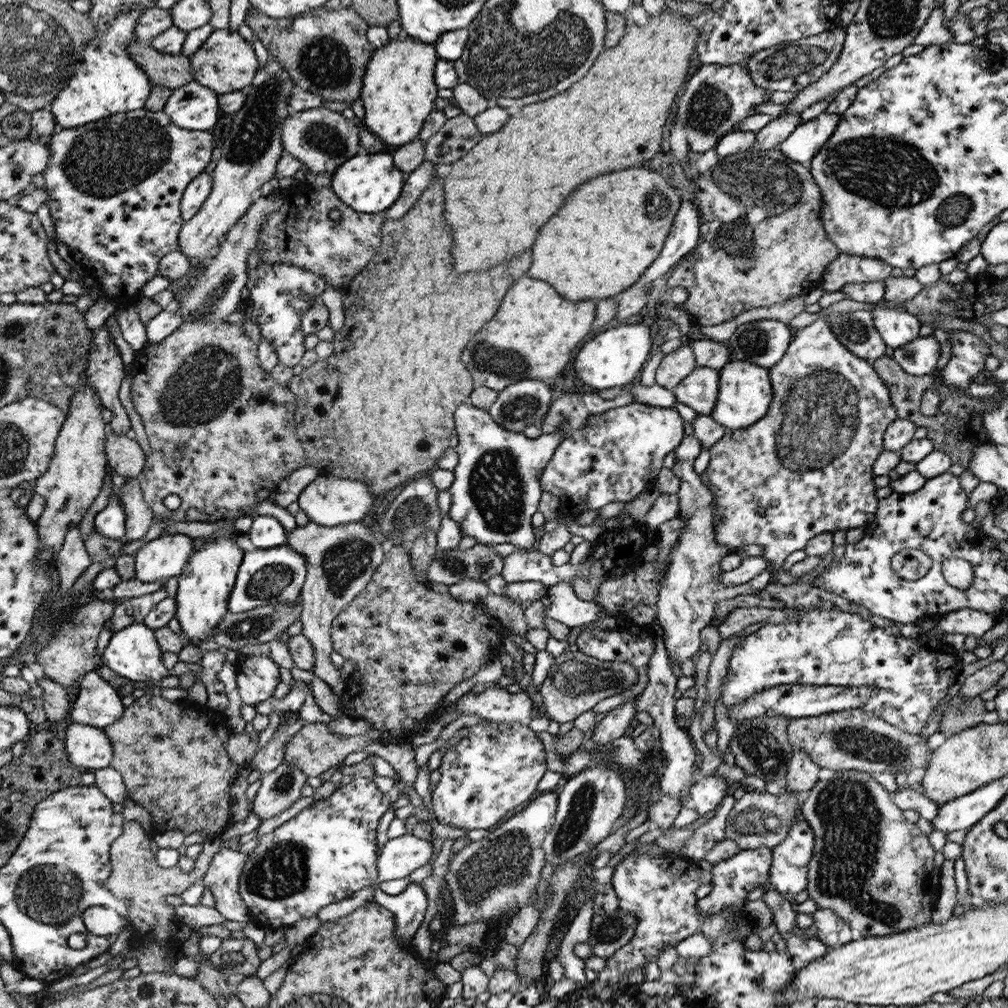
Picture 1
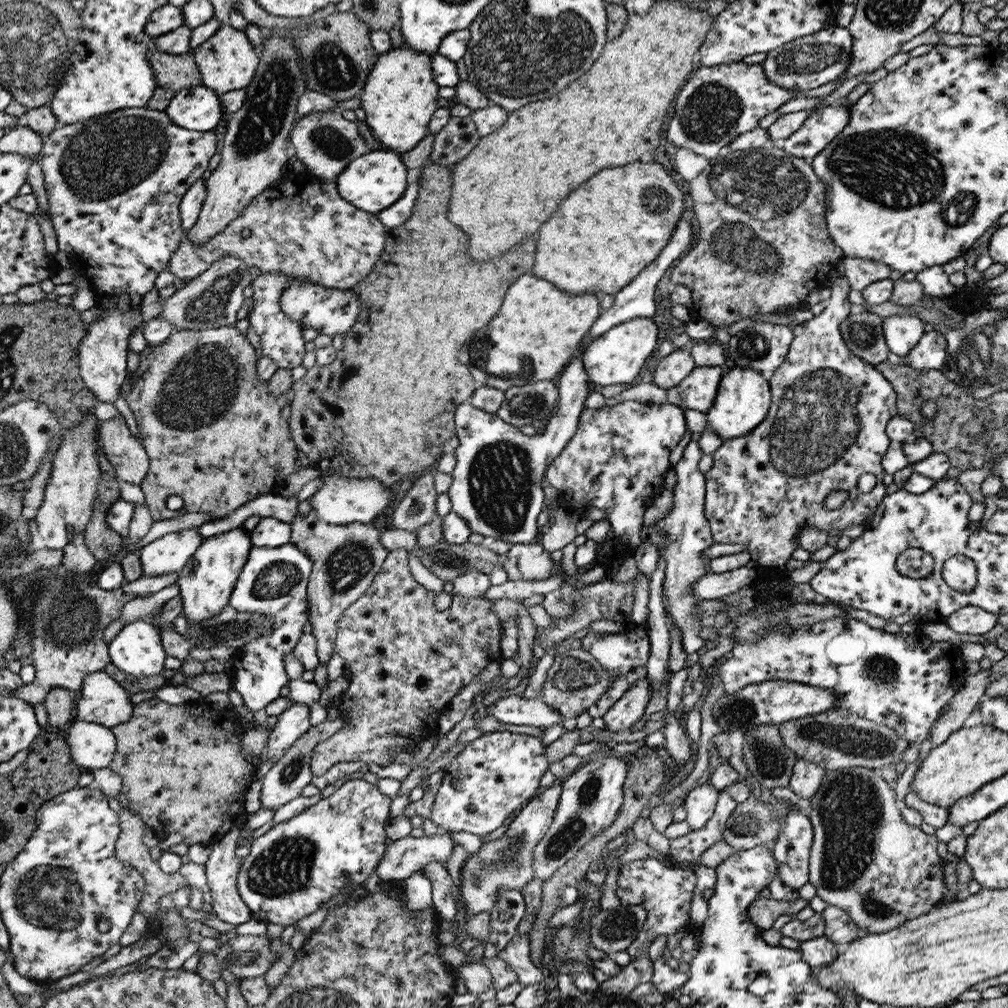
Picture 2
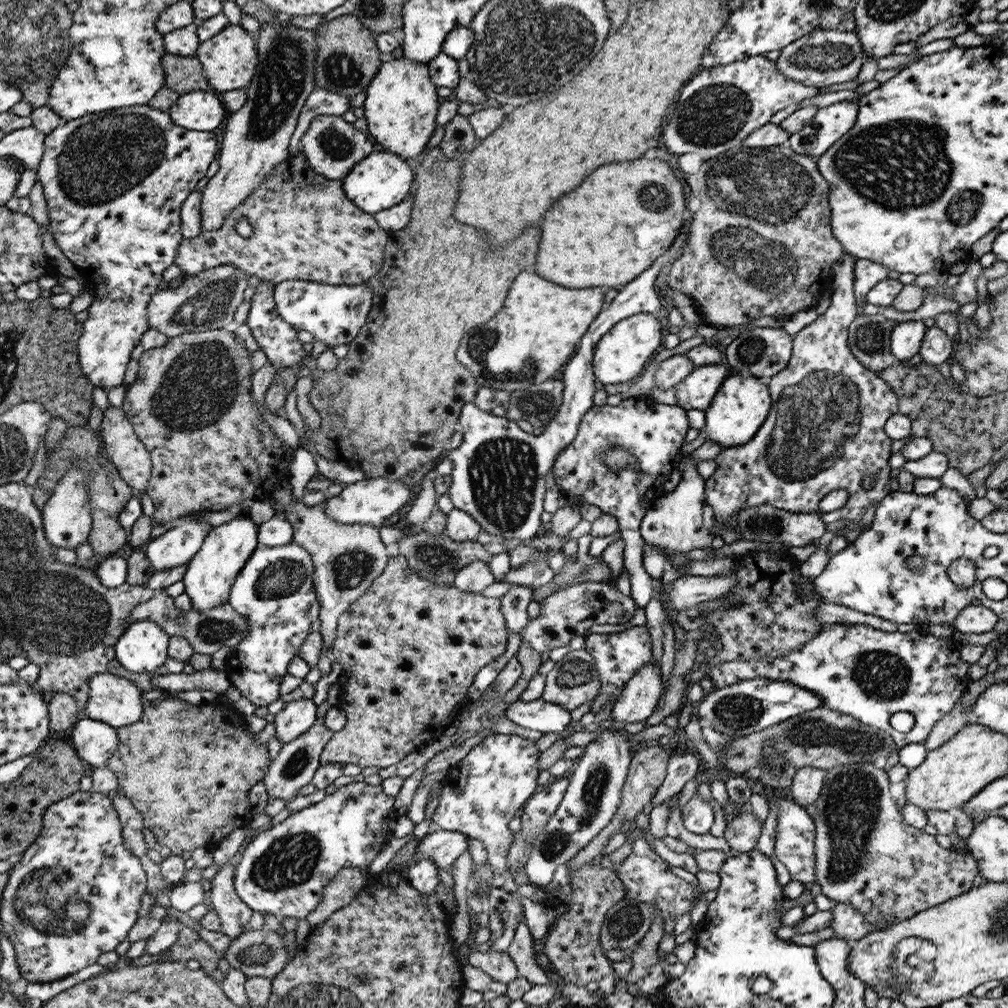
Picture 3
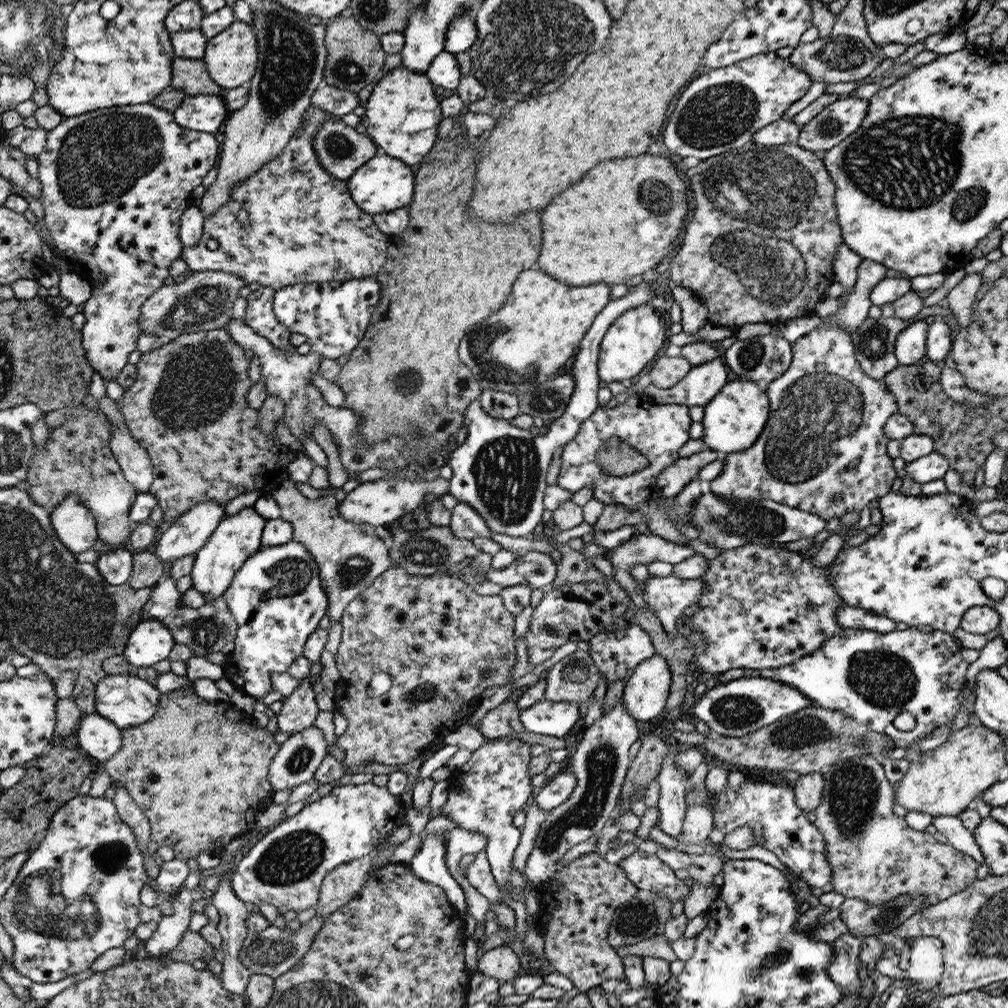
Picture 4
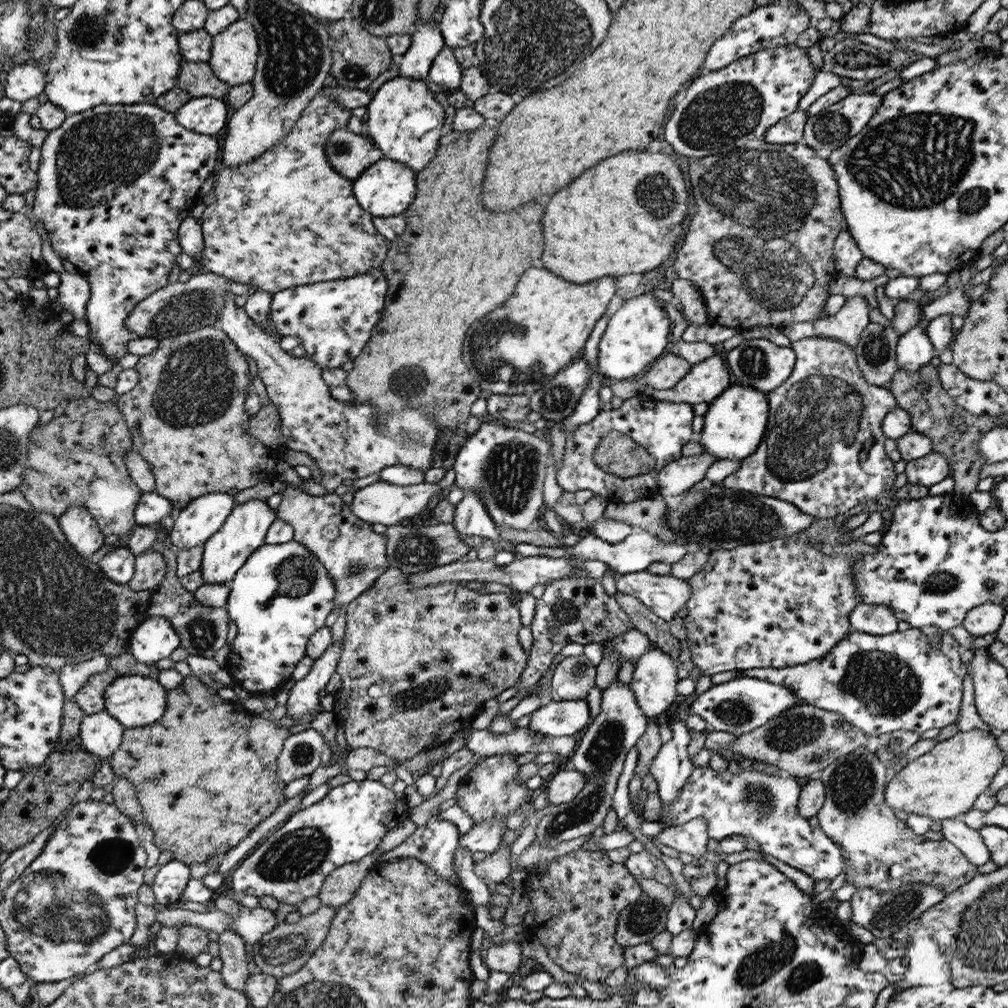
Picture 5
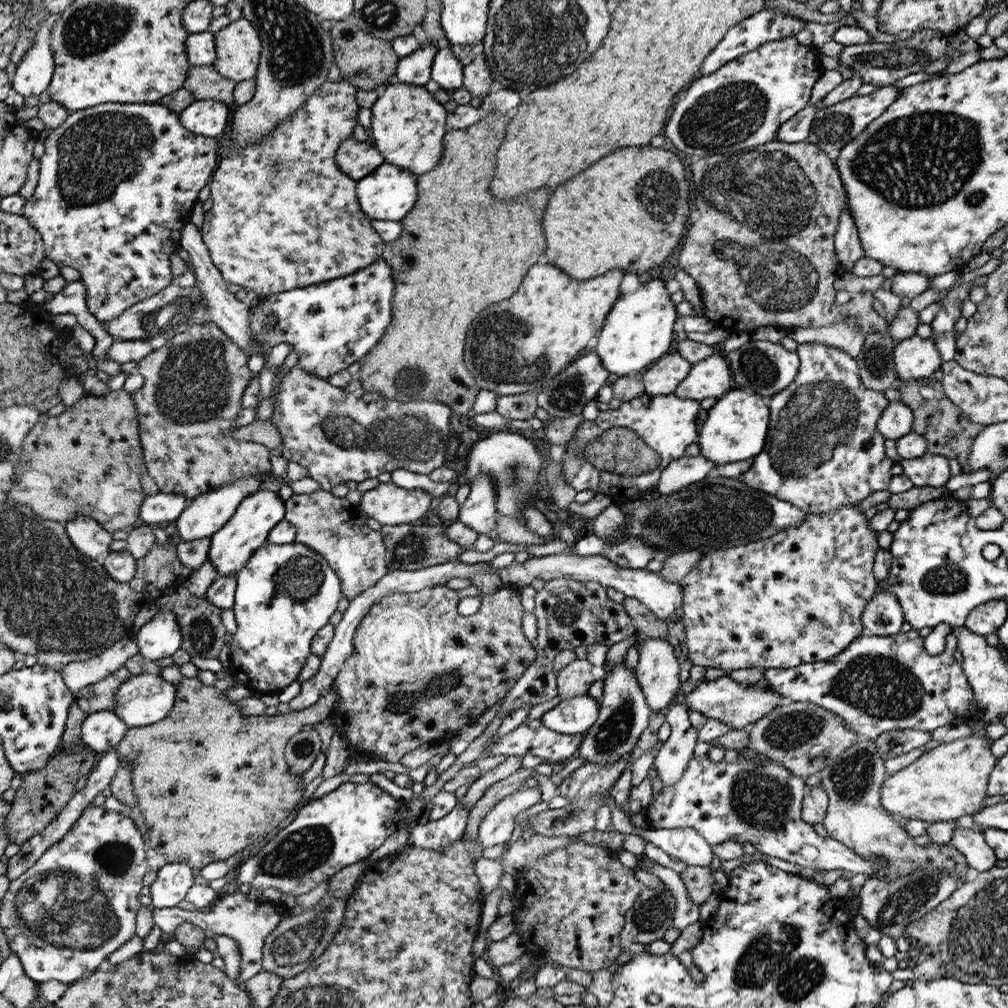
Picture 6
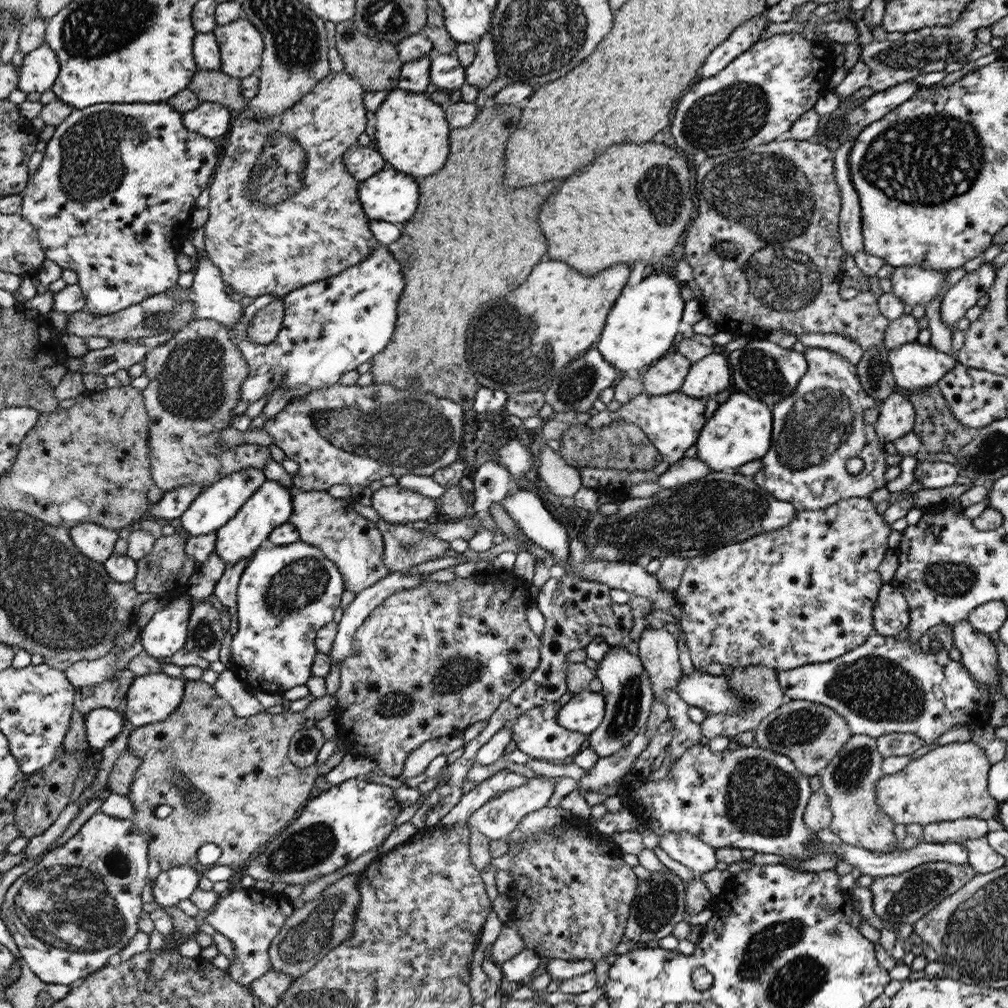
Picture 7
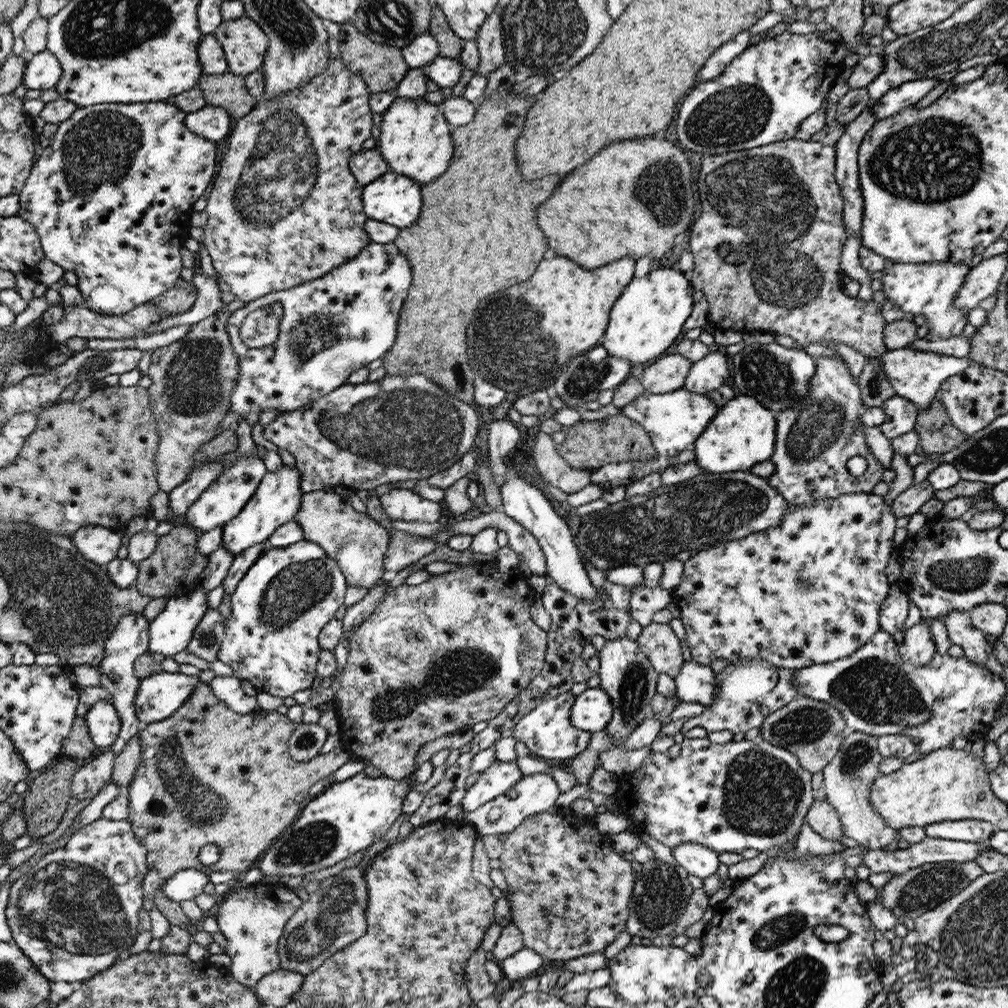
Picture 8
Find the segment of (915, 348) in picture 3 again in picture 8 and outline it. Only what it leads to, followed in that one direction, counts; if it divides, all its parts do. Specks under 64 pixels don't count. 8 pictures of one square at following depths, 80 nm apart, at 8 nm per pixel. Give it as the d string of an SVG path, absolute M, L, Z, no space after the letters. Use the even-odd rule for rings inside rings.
M912 347L888 350L879 357L879 363L883 366L886 376L894 387L895 394L913 402L918 410L926 410L929 407L931 400L937 398L942 381L949 376L962 372L965 368L984 367L968 357L954 358L954 356L948 356L947 354L922 352Z

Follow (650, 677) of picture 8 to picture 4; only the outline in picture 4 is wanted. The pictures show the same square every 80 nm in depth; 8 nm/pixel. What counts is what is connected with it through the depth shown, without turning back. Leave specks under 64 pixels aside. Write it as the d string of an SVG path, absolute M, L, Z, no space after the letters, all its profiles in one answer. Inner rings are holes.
M621 698L604 717L602 716L592 726L586 727L582 739L576 745L576 752L566 762L567 768L576 779L573 791L562 804L547 814L527 859L524 874L530 882L536 885L549 882L564 854L572 846L599 835L611 818L610 814L616 808L621 796L621 787L631 765L628 749L638 740L637 721L625 710Z

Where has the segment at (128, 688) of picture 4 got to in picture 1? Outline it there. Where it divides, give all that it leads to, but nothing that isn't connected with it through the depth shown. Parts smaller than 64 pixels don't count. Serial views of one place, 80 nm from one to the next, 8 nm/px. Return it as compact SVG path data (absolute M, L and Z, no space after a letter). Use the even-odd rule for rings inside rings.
M91 671L80 681L77 697L69 711L73 723L104 729L122 716L125 708L122 696L101 674Z

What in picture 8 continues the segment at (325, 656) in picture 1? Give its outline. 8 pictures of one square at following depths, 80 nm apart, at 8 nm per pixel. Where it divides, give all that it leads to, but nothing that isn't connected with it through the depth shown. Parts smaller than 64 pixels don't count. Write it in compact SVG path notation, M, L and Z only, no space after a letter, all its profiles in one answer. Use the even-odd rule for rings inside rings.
M324 489L303 493L301 510L294 515L293 520L302 527L302 531L304 531L303 540L320 545L322 549L326 550L326 555L341 566L342 573L345 574L349 586L370 589L377 585L377 582L385 575L383 568L384 556L388 554L393 536L390 535L389 528L382 527L373 517L355 511L347 497Z

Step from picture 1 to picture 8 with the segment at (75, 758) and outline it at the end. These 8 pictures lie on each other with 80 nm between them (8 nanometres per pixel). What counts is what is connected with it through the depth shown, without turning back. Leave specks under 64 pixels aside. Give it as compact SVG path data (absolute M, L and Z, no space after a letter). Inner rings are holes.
M101 700L85 714L91 741L95 746L110 746L121 732L121 717L109 700Z

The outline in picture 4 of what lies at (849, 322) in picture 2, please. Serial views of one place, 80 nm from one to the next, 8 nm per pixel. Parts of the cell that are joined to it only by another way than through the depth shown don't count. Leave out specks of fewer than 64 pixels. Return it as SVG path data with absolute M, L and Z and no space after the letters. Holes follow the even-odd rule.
M936 304L930 307L923 306L922 310L920 310L914 318L910 318L910 320L902 320L896 318L896 316L890 318L881 316L878 319L869 316L866 317L864 322L858 326L858 330L851 336L855 357L858 364L862 367L862 370L868 374L868 376L874 377L876 380L884 380L886 374L899 365L897 356L895 355L895 343L898 334L900 334L904 328L907 328L910 323L920 319L924 320L928 315L935 315L936 317L948 316L952 318L952 310Z

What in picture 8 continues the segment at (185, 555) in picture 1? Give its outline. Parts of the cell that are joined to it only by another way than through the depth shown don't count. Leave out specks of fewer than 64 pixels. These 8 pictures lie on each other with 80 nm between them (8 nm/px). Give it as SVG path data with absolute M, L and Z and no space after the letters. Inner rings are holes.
M246 421L239 422L235 433L239 438L239 444L236 446L236 450L239 452L237 461L232 467L225 468L212 486L186 512L186 522L198 532L212 531L213 528L225 525L229 520L240 514L244 510L246 503L256 494L261 480L265 478L267 473L263 459L257 456L260 447L252 439L251 426Z

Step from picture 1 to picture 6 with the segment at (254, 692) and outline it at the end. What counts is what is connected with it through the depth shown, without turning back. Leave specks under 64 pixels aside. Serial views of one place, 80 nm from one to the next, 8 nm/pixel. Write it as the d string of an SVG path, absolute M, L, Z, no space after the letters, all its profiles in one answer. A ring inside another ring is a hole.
M267 542L256 552L236 575L237 587L234 598L234 615L237 632L230 644L229 672L239 685L261 695L285 689L300 676L306 658L312 654L312 642L316 634L329 623L344 596L341 578L330 568L325 557L308 545L298 542L272 544Z

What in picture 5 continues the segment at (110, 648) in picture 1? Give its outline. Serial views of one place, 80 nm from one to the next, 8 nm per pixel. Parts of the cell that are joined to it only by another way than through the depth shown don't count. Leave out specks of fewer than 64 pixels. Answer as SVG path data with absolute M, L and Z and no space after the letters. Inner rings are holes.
M151 617L133 630L128 646L138 662L153 664L172 655L181 646L181 637L172 622L163 617Z

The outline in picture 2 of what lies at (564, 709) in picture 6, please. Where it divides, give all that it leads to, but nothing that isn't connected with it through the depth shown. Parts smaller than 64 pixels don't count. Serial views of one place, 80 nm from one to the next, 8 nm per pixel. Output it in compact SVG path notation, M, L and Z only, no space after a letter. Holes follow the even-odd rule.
M510 694L495 700L487 711L504 724L524 724L524 726L536 726L536 728L563 724L560 713L540 698L533 699Z

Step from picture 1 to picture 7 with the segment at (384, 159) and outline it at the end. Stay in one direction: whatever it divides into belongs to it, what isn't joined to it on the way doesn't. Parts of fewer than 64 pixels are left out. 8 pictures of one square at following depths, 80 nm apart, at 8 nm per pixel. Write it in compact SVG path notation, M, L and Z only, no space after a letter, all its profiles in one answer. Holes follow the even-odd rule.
M390 168L380 171L370 179L361 181L360 198L364 211L373 220L402 225L412 219L421 202L419 181L398 169Z

